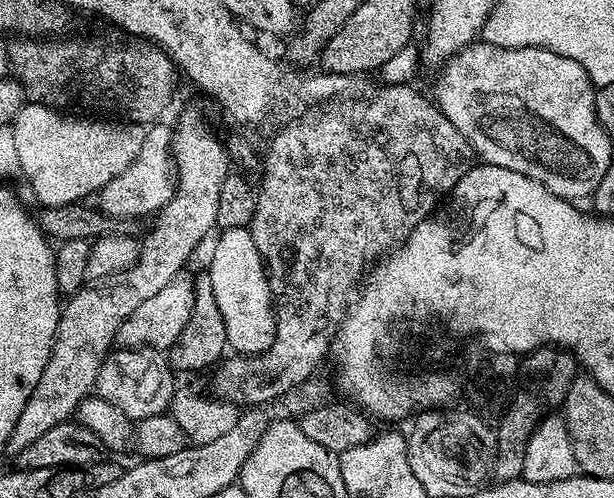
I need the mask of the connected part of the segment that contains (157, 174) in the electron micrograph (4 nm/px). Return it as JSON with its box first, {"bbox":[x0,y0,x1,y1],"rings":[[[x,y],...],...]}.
{"bbox":[100,122,176,220],"rings":[[[158,122],[149,129],[144,146],[132,162],[132,166],[128,166],[124,174],[120,174],[112,182],[108,182],[108,186],[102,188],[100,210],[105,216],[121,220],[150,218],[174,197],[175,187],[176,169],[172,159],[172,128],[171,125],[166,125],[166,122]]]}

